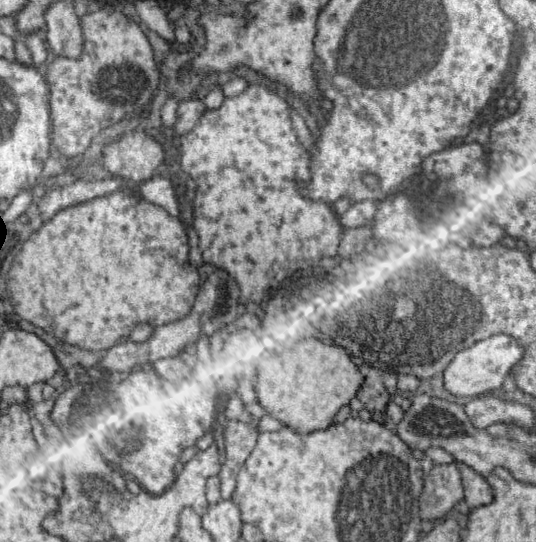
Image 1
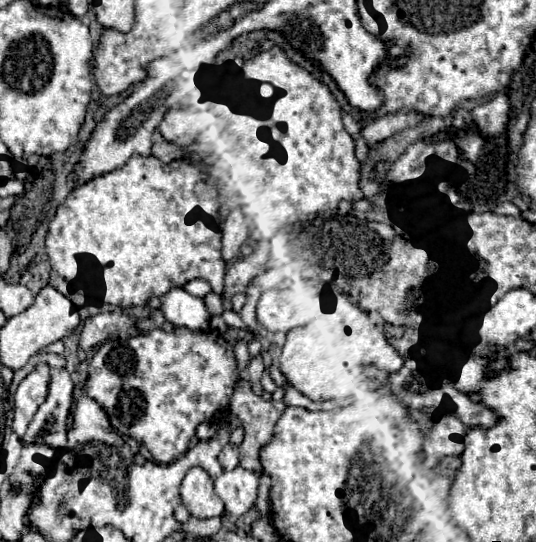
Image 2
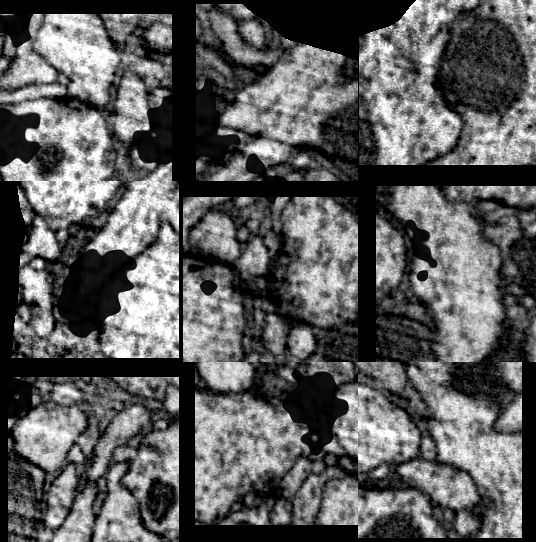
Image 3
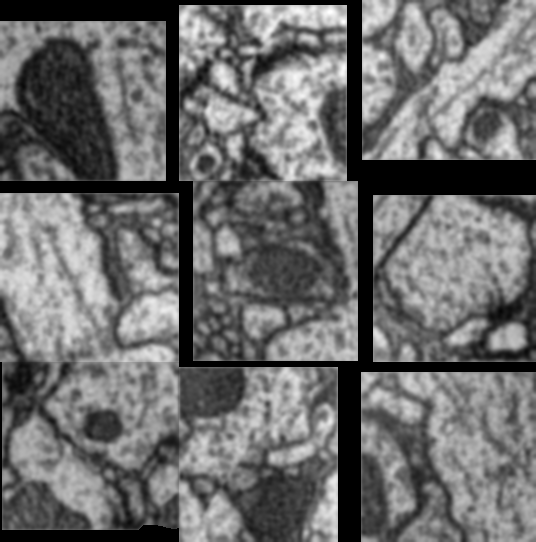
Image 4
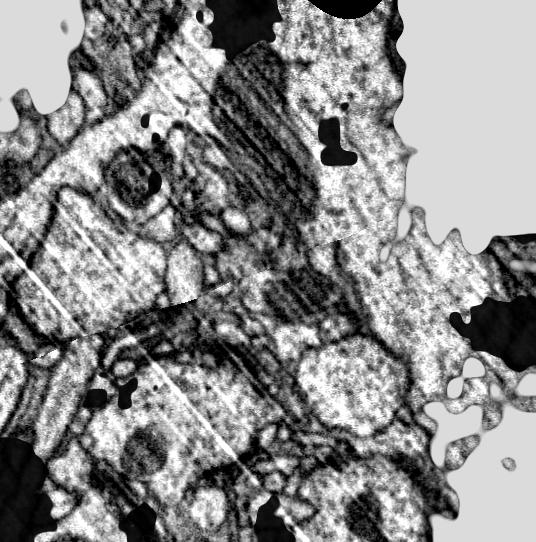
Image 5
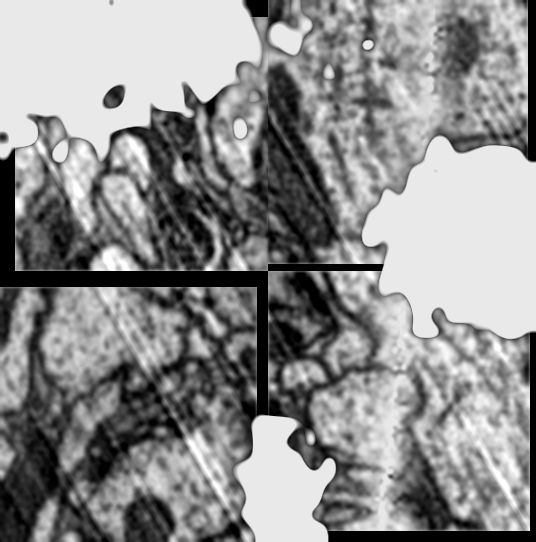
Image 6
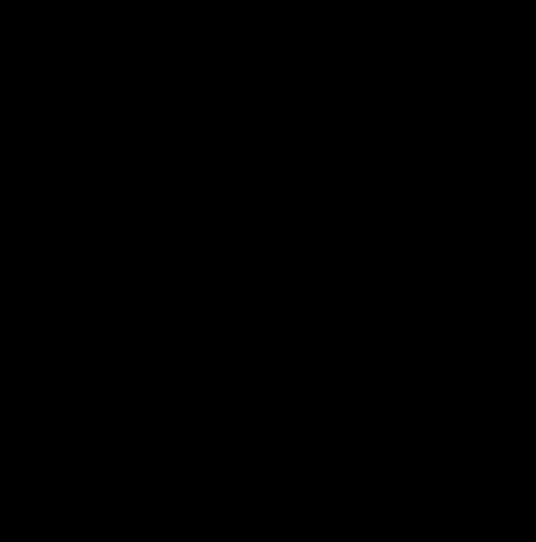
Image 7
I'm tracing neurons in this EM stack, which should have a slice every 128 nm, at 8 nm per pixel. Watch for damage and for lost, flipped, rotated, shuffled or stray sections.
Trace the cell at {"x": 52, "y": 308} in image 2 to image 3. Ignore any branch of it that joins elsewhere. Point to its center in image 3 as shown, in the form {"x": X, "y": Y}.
{"x": 44, "y": 436}

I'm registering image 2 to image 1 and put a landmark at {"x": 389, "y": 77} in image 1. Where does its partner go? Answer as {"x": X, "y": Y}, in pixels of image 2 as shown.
{"x": 424, "y": 27}

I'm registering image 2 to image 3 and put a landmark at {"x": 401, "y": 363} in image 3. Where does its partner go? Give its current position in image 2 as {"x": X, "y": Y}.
{"x": 379, "y": 273}

